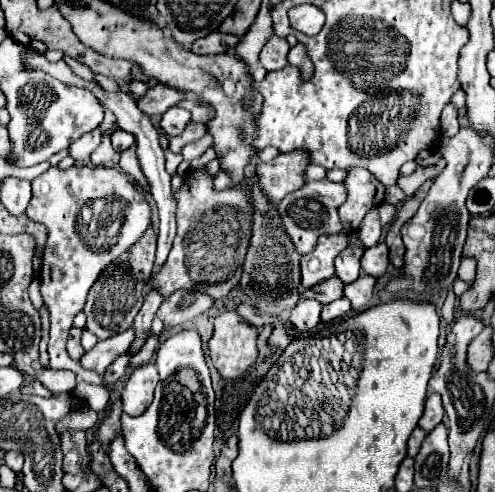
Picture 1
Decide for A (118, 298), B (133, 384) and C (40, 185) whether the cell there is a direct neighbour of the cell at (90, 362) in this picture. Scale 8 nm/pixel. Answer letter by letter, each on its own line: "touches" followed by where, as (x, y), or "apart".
A: touches (115, 334)
B: apart
C: touches (89, 369)

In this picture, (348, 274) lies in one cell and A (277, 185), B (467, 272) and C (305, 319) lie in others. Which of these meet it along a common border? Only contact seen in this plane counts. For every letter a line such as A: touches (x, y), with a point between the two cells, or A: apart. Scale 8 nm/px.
A: apart
B: apart
C: apart

